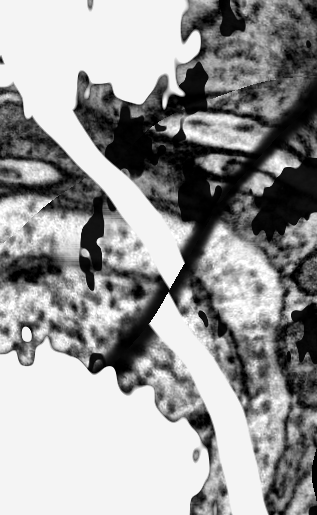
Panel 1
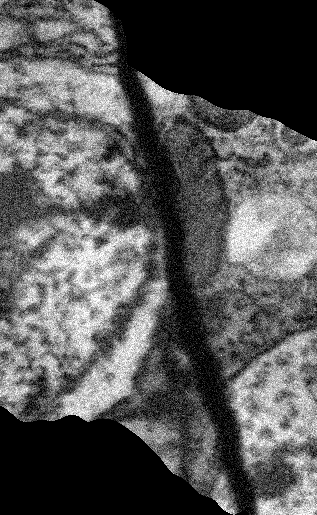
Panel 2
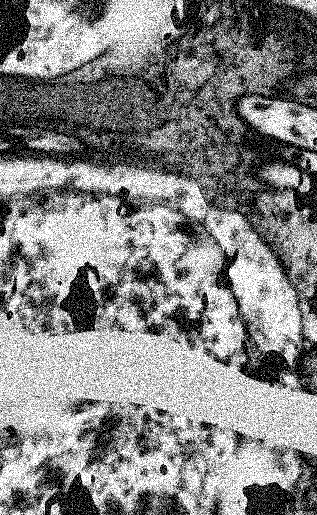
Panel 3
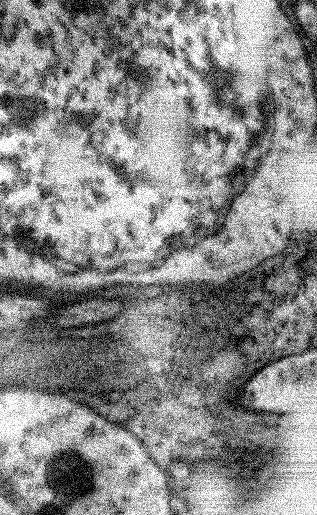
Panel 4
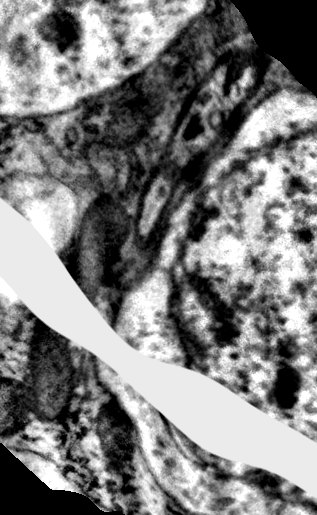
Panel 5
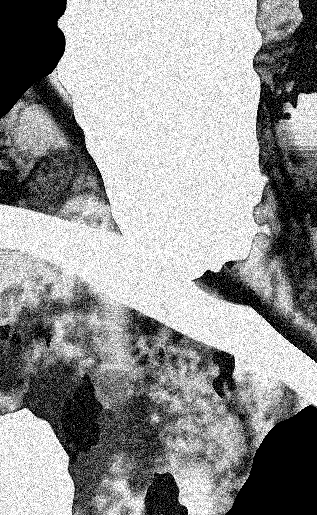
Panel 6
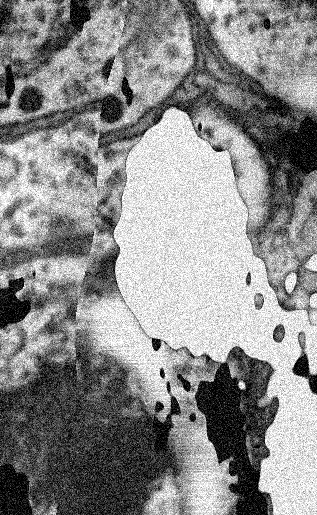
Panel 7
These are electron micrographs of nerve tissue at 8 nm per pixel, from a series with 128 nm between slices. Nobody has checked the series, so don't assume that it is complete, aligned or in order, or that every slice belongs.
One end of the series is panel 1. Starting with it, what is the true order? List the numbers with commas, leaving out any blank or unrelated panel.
1, 3, 4, 5, 2, 6, 7

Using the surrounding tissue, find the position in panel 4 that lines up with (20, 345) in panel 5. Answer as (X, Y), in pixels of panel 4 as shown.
(284, 315)

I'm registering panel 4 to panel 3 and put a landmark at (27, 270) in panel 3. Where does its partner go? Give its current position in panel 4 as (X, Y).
(35, 184)

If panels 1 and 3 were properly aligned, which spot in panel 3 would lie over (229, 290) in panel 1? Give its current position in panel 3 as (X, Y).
(262, 309)

